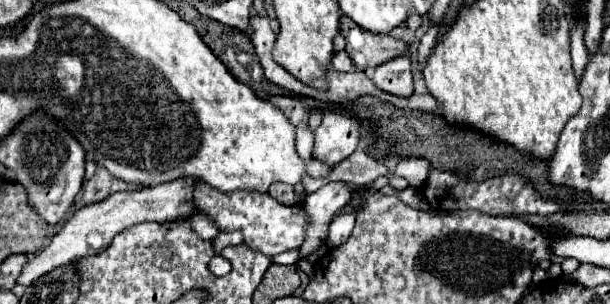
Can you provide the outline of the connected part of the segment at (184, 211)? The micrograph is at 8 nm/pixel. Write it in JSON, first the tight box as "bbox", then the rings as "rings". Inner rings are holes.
{"bbox":[17,178,199,286],"rings":[[[179,178],[177,182],[167,182],[165,186],[151,186],[149,190],[141,188],[135,192],[117,192],[105,198],[103,202],[95,202],[93,206],[79,208],[63,224],[63,228],[51,238],[49,246],[25,264],[17,284],[29,286],[33,280],[37,280],[43,274],[49,274],[51,270],[59,266],[75,262],[83,256],[99,254],[111,244],[115,234],[119,234],[121,230],[129,226],[135,226],[141,222],[167,222],[167,220],[171,222],[179,218],[189,218],[193,214],[193,190],[197,182],[199,178]]]}

